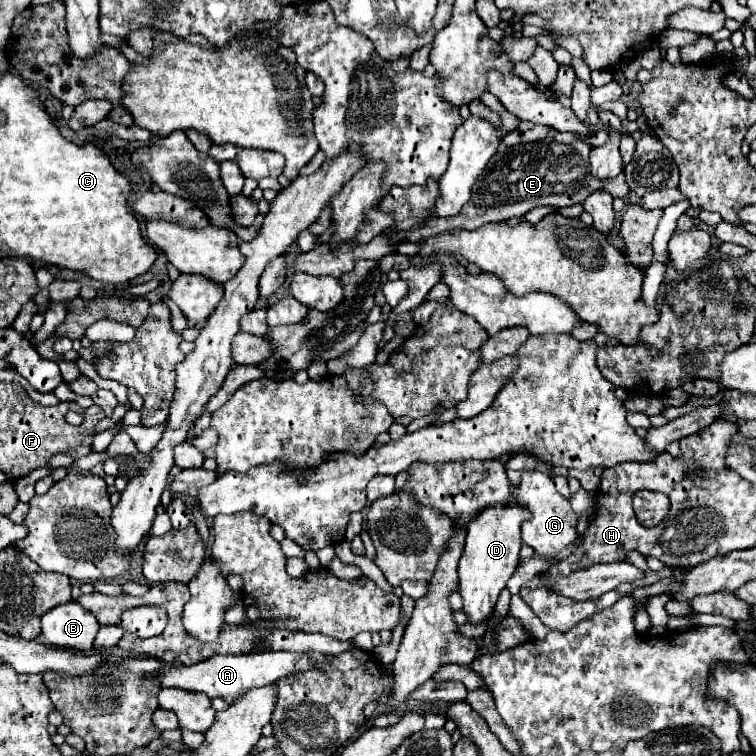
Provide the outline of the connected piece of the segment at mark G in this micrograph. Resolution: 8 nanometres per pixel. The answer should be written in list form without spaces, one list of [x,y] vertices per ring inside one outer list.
[[[524,471],[522,481],[516,489],[516,499],[518,499],[518,505],[530,511],[532,515],[532,519],[522,525],[522,541],[530,545],[538,555],[556,555],[560,549],[564,549],[578,537],[576,535],[578,517],[570,511],[568,499],[564,499],[556,491],[556,485],[550,475],[540,471]]]

